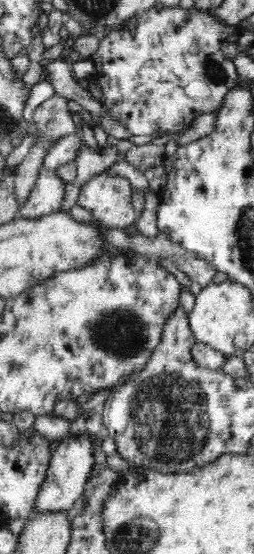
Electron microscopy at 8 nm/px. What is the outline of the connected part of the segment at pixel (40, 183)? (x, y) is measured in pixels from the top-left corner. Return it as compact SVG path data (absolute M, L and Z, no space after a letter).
M41 168L33 191L27 201L19 206L17 218L35 220L57 213L62 204L66 186L67 184L57 176L56 171Z

